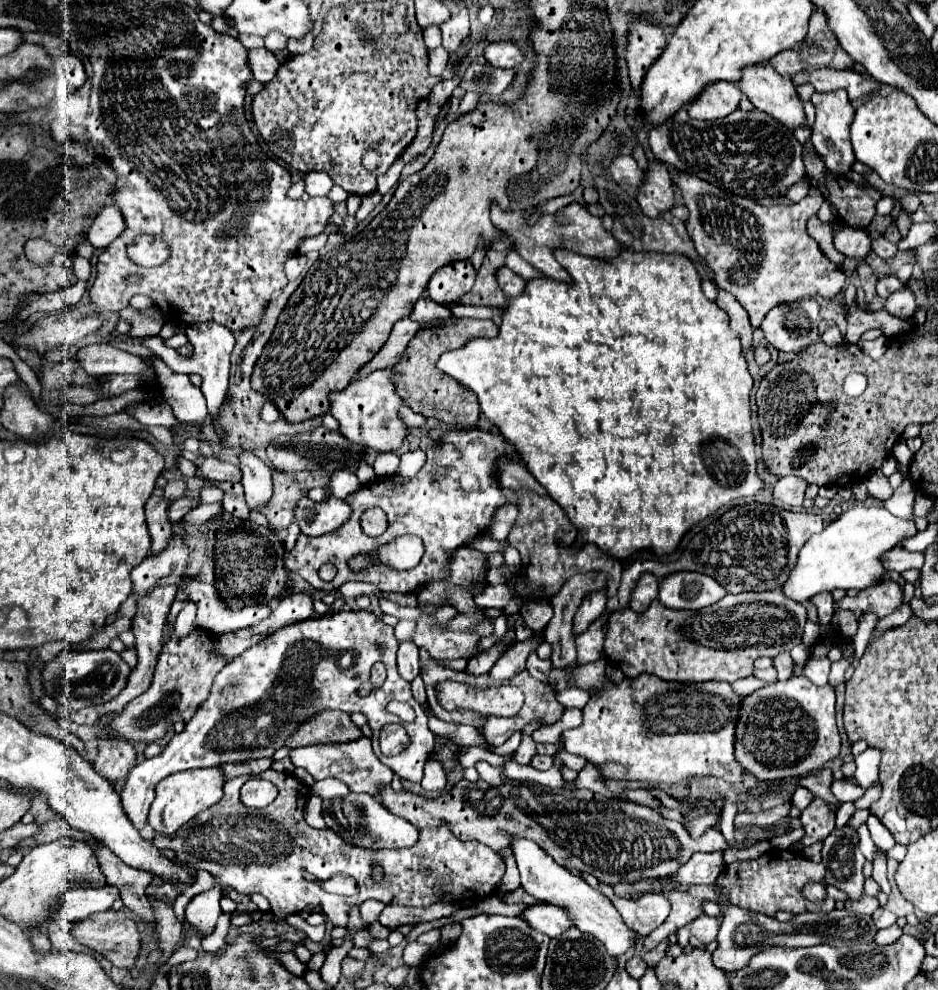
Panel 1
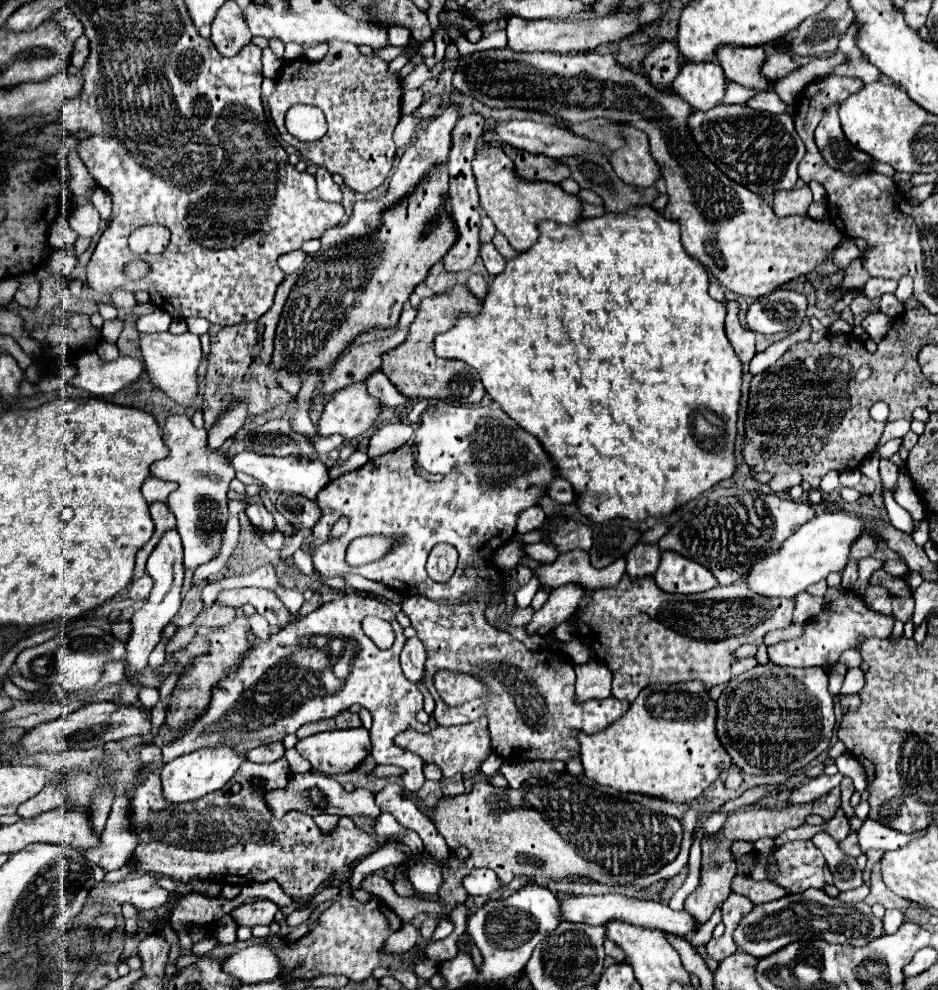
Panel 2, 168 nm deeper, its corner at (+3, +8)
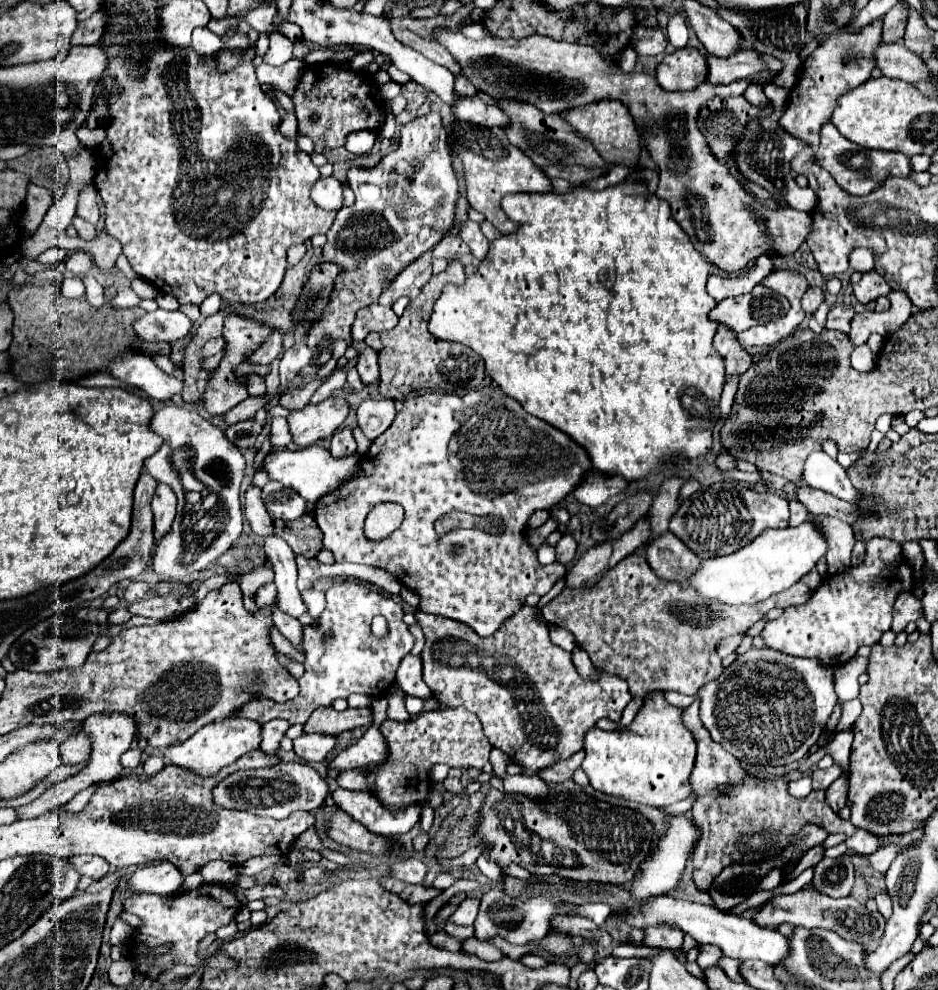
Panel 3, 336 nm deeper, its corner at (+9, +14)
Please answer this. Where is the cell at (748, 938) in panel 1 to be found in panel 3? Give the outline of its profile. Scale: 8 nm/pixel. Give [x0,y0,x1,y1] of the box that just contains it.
[754,889,884,951]

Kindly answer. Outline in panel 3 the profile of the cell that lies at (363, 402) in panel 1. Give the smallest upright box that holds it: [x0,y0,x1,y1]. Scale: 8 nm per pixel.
[288,397,348,447]

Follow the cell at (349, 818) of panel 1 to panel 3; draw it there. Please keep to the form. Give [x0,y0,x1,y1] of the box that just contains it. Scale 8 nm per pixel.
[212,763,328,819]

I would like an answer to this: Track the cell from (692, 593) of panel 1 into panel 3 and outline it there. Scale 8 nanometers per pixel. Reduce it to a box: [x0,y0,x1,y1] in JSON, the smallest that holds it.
[646,531,700,583]

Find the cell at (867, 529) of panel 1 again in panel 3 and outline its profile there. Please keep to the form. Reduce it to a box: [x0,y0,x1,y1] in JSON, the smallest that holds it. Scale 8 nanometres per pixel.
[688,521,828,605]

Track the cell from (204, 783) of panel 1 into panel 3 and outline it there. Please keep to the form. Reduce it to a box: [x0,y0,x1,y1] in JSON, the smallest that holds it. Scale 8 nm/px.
[164,717,262,777]

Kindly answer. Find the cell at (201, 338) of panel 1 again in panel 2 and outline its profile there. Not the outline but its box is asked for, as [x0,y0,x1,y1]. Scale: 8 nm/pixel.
[136,309,172,335]

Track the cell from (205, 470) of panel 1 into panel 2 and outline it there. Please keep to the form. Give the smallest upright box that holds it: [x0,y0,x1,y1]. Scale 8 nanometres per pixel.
[228,451,330,499]

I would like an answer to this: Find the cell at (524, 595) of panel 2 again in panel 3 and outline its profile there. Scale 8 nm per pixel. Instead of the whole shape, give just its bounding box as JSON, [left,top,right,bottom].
[537,540,556,565]

